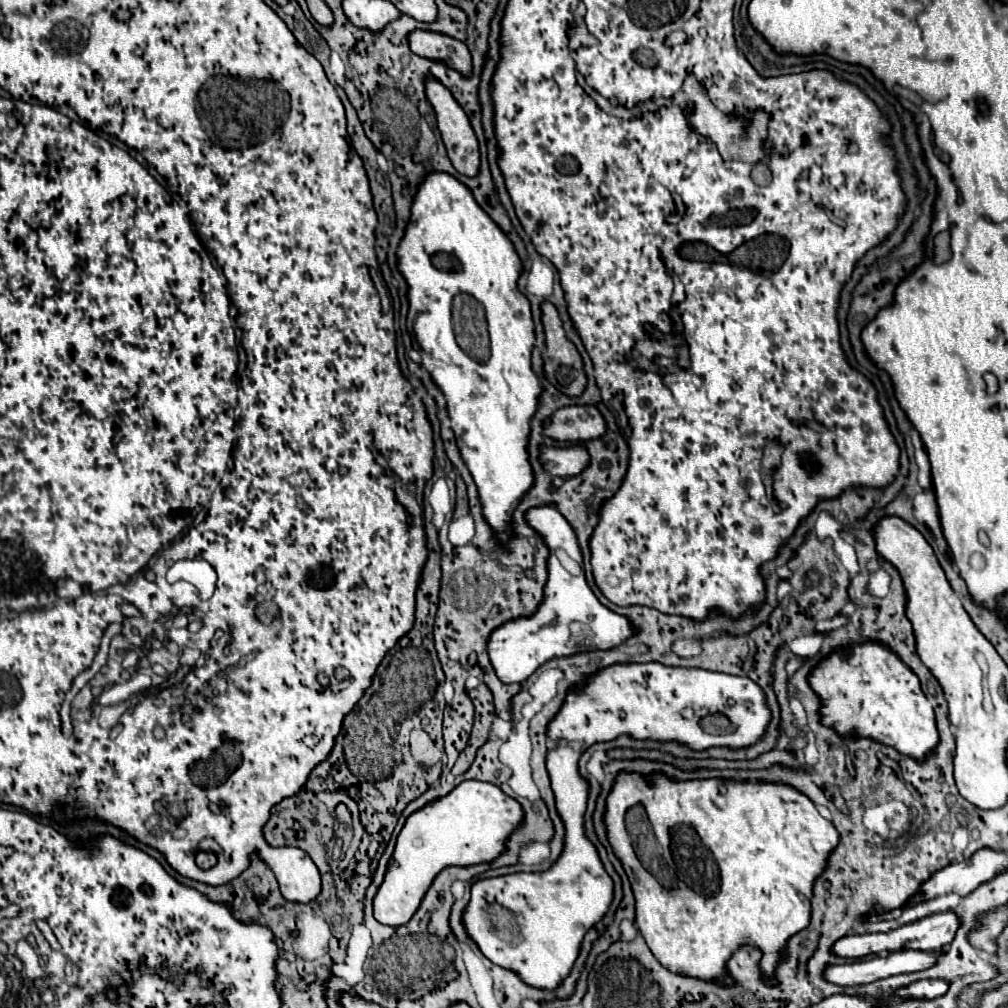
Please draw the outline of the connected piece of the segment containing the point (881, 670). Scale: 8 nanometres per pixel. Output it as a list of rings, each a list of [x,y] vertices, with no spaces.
[[[867,641],[863,645],[849,647],[847,651],[835,651],[827,657],[809,677],[813,691],[821,697],[821,721],[833,727],[839,735],[857,733],[861,737],[871,737],[883,745],[897,749],[901,755],[907,755],[915,761],[925,761],[925,757],[937,747],[939,733],[935,725],[935,713],[925,693],[921,691],[917,675],[885,645],[877,641]]]

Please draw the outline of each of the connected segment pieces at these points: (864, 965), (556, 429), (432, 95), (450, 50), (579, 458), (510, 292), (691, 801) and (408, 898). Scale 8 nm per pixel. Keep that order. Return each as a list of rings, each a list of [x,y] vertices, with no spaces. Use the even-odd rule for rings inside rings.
[[[901,949],[901,951],[891,951],[891,953],[881,953],[875,959],[869,961],[855,961],[855,963],[845,963],[845,965],[833,965],[825,971],[825,979],[835,983],[835,985],[861,985],[861,983],[871,983],[877,979],[885,979],[891,975],[899,975],[899,973],[913,973],[913,971],[925,971],[933,965],[937,965],[939,955],[943,953],[943,949],[939,951],[909,951],[909,949]]]
[[[595,405],[563,407],[545,427],[545,437],[557,441],[591,441],[607,431],[605,419]]]
[[[427,79],[427,99],[433,105],[435,113],[437,113],[437,121],[439,121],[439,131],[443,137],[443,143],[447,147],[447,155],[453,163],[453,167],[467,177],[475,177],[479,173],[479,165],[481,165],[481,153],[479,153],[479,141],[475,137],[475,131],[469,123],[467,113],[459,107],[459,103],[453,99],[453,95],[437,81],[437,79]]]
[[[413,31],[409,35],[409,45],[415,55],[441,61],[449,69],[455,69],[461,75],[471,77],[471,71],[473,71],[471,53],[465,43],[447,35],[431,33],[431,31]]]
[[[575,445],[567,449],[541,447],[541,463],[545,471],[553,477],[573,477],[589,467],[589,453],[585,445]]]
[[[429,173],[423,185],[419,187],[413,203],[415,207],[411,223],[397,249],[399,271],[403,273],[409,285],[407,329],[421,351],[421,367],[431,375],[433,383],[445,397],[459,453],[479,491],[483,517],[493,529],[493,537],[497,539],[499,547],[507,549],[509,541],[513,539],[513,513],[535,481],[527,447],[531,435],[531,419],[539,409],[539,397],[543,393],[543,387],[537,375],[533,373],[531,363],[531,351],[535,347],[535,325],[531,305],[527,297],[517,289],[523,263],[515,253],[515,247],[507,239],[507,235],[493,223],[493,219],[489,219],[489,215],[485,215],[481,207],[477,207],[477,201],[473,199],[471,191],[455,177],[447,173]],[[439,251],[455,255],[461,263],[461,269],[459,271],[435,269],[431,257]],[[457,291],[469,291],[469,295],[481,299],[481,305],[485,307],[488,333],[491,335],[491,357],[487,363],[473,361],[455,341],[455,333],[451,327],[451,301],[453,295],[457,295]]]
[[[621,773],[611,795],[607,797],[605,823],[609,829],[609,841],[617,857],[621,859],[633,887],[633,895],[637,901],[635,925],[665,969],[677,975],[731,987],[735,985],[735,979],[727,971],[727,961],[739,947],[753,945],[763,955],[759,961],[763,983],[771,987],[777,985],[775,971],[785,959],[783,951],[787,947],[787,941],[809,927],[813,883],[817,875],[825,871],[827,859],[839,843],[839,833],[833,823],[825,821],[803,793],[795,791],[789,785],[771,783],[735,783],[719,779],[673,783],[665,775],[643,777],[637,773]],[[635,805],[645,807],[667,863],[671,863],[669,855],[665,855],[665,851],[669,851],[669,831],[675,831],[671,835],[671,853],[679,867],[689,865],[689,827],[697,831],[701,847],[707,855],[703,859],[695,859],[693,867],[689,867],[689,879],[685,879],[685,875],[679,875],[677,889],[669,891],[661,887],[659,881],[651,877],[651,873],[637,859],[625,829],[625,813]]]
[[[463,781],[449,795],[425,805],[409,815],[395,845],[383,885],[373,899],[375,919],[383,925],[405,925],[421,905],[433,879],[445,867],[469,867],[491,863],[505,853],[505,841],[523,823],[523,807],[497,785],[483,781]]]

